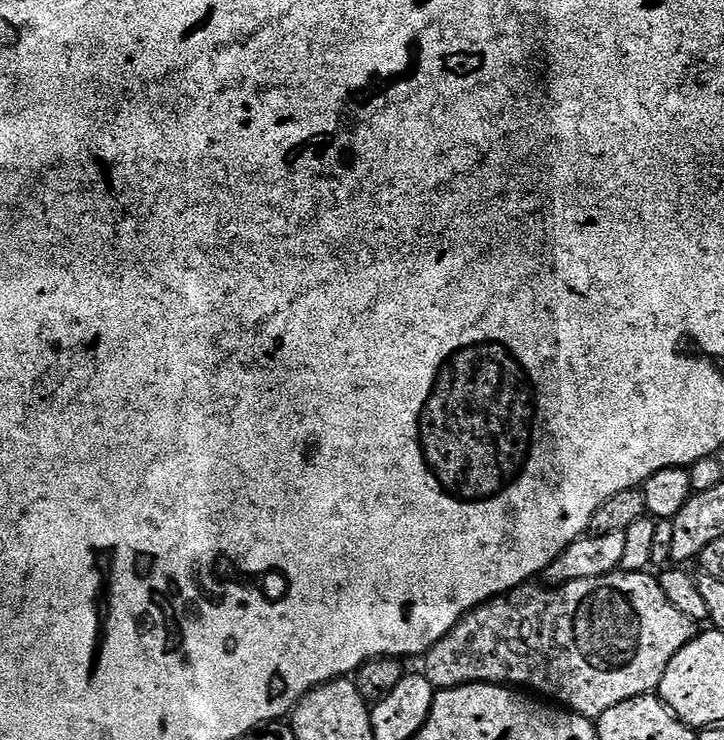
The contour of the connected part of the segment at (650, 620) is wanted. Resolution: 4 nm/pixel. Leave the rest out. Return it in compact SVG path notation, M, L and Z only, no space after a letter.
M617 570L598 578L578 578L574 582L566 582L559 586L544 587L539 583L536 585L536 582L529 582L521 584L518 588L511 588L504 595L495 596L493 600L478 605L472 612L467 612L433 648L424 653L422 675L437 690L460 688L464 684L499 684L501 686L515 686L517 689L526 688L520 690L527 690L532 694L541 692L542 695L549 696L549 698L544 697L549 701L557 700L560 703L557 705L561 709L577 712L579 716L599 718L602 714L606 714L606 710L610 710L610 706L618 706L618 702L626 702L630 698L655 693L660 687L662 674L666 674L666 666L670 666L674 654L678 654L678 650L685 648L698 635L697 621L686 618L686 614L682 614L682 610L677 610L670 602L670 598L666 598L666 594L662 594L659 579L655 575L648 575L647 571L622 572Z

